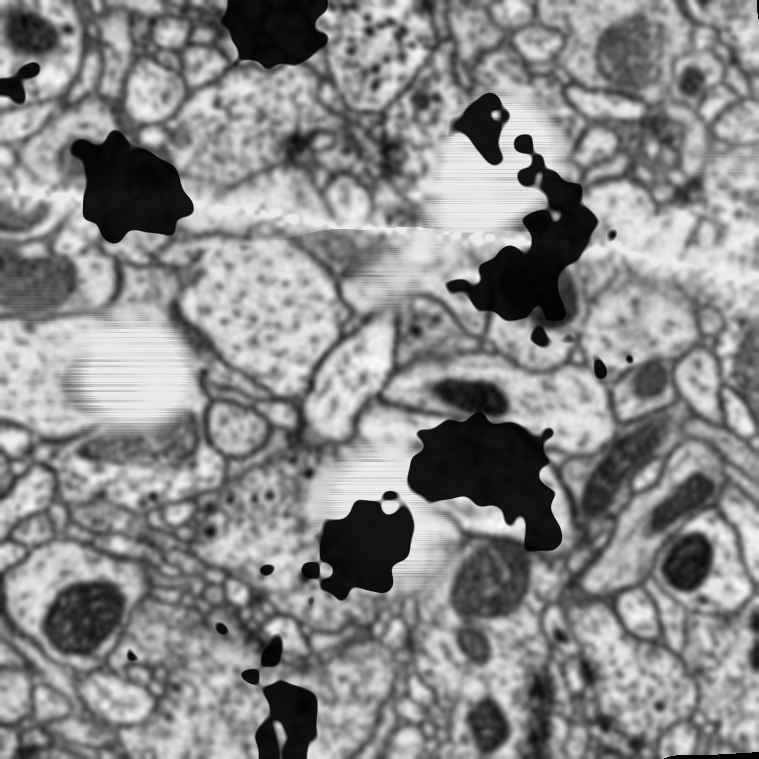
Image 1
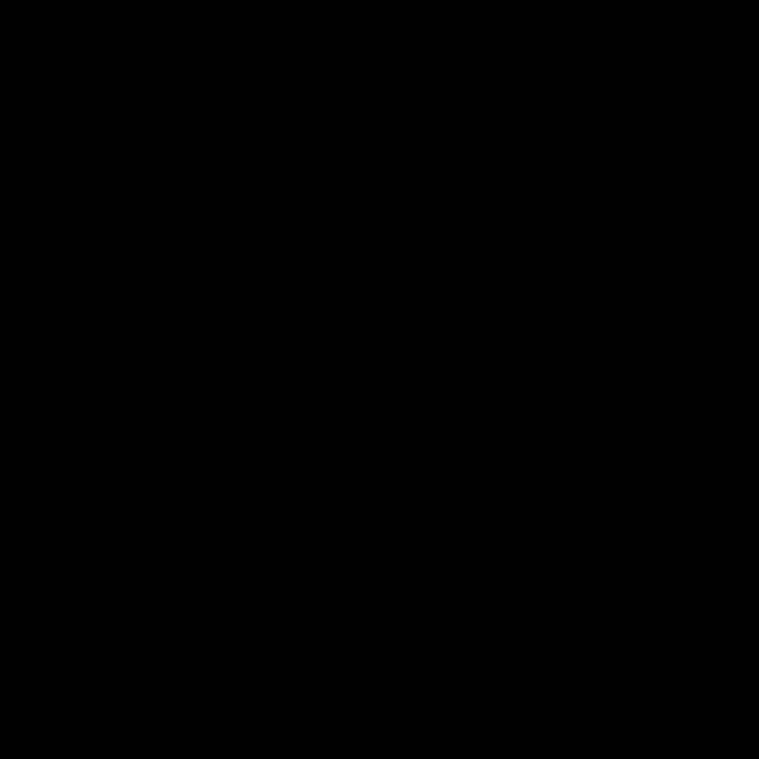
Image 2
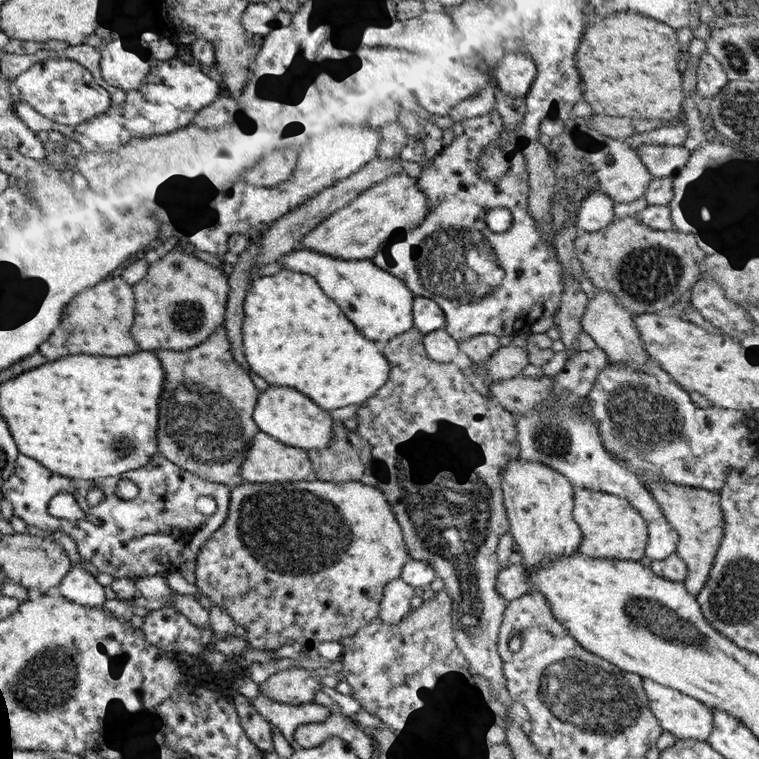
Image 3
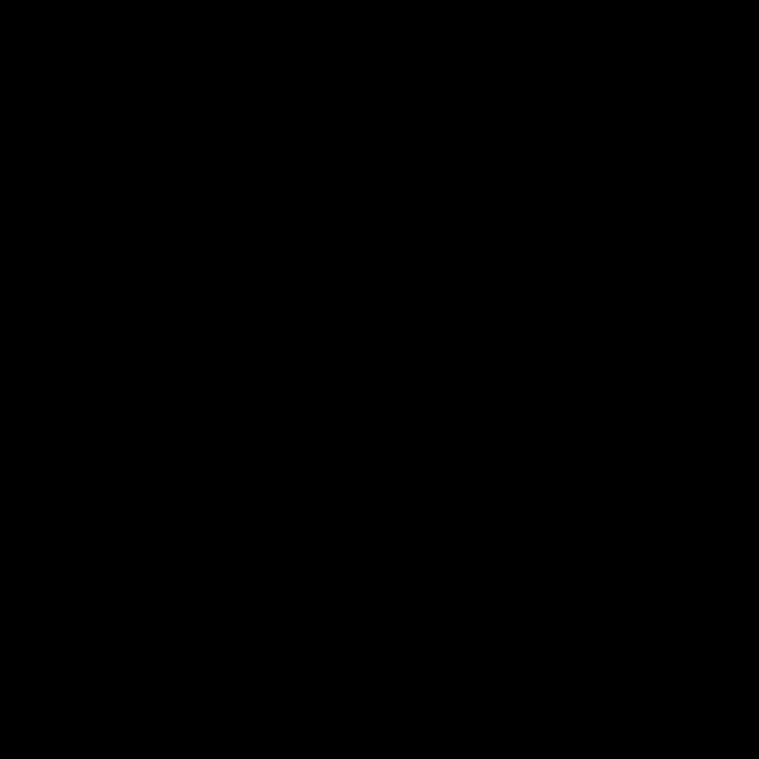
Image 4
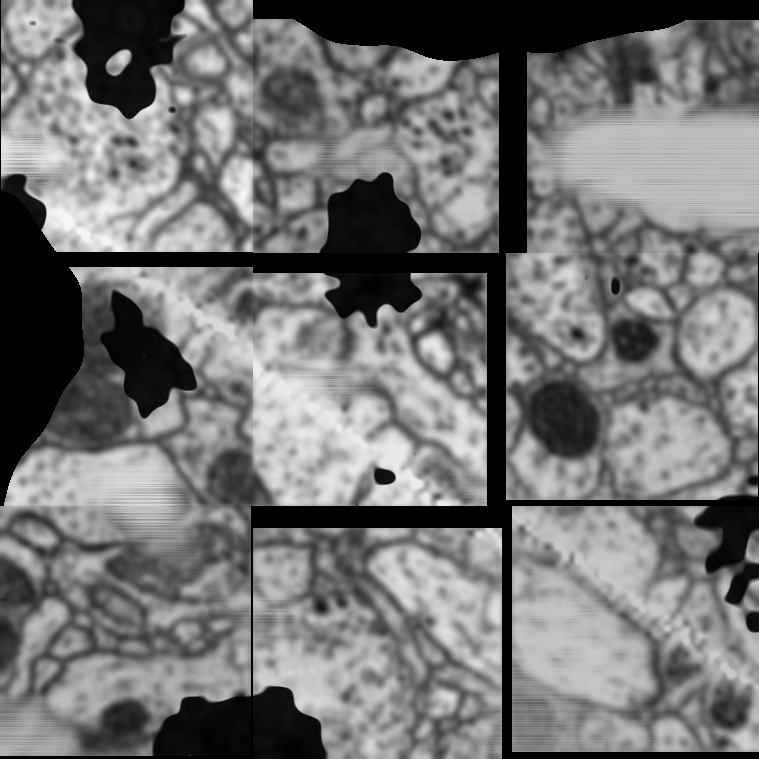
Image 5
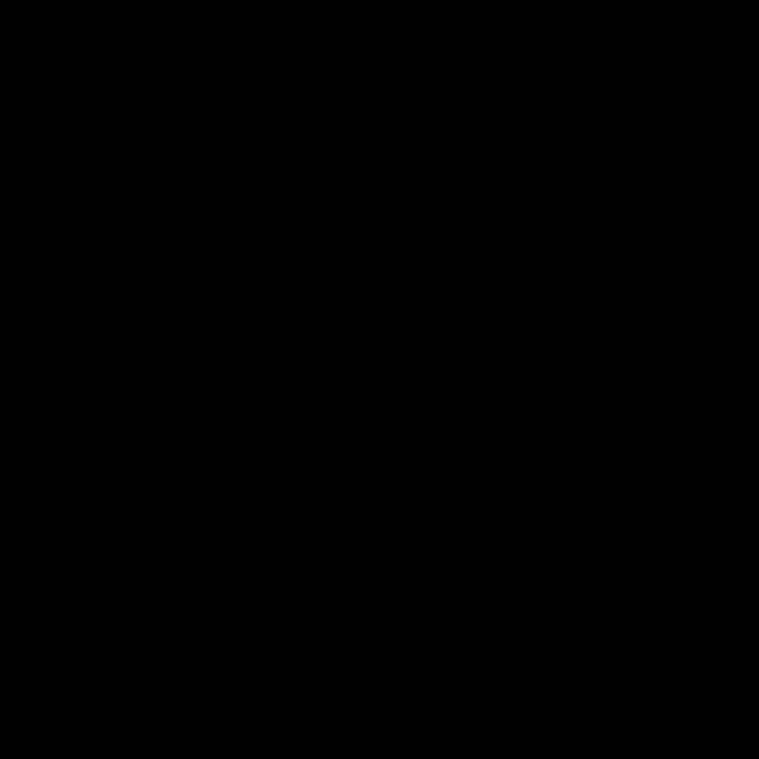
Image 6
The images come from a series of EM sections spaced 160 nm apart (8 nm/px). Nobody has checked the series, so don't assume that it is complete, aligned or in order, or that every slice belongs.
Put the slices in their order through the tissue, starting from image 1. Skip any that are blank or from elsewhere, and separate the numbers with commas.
1, 5, 3

